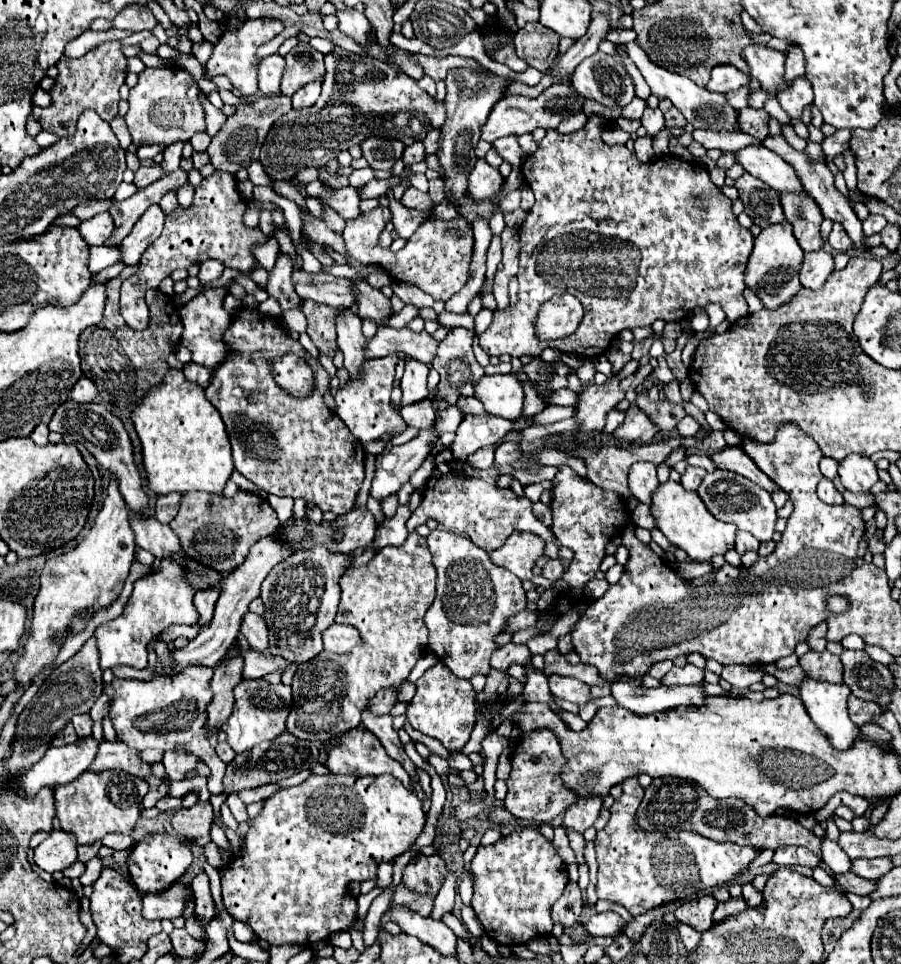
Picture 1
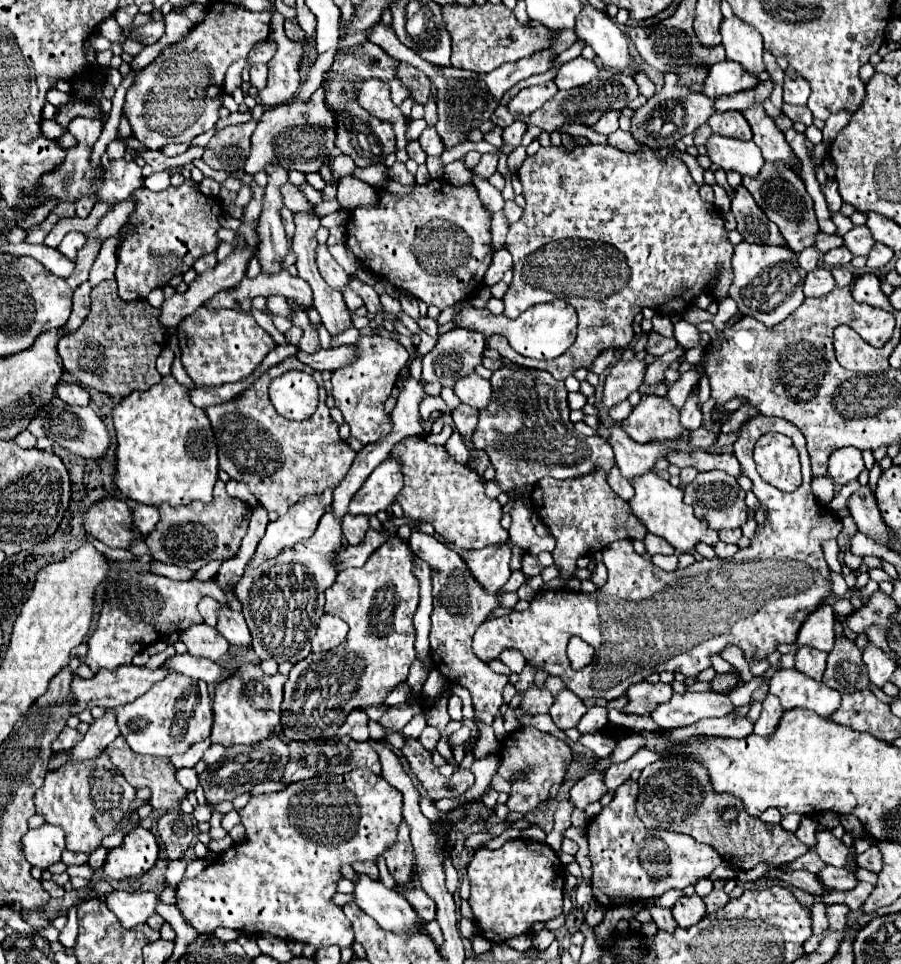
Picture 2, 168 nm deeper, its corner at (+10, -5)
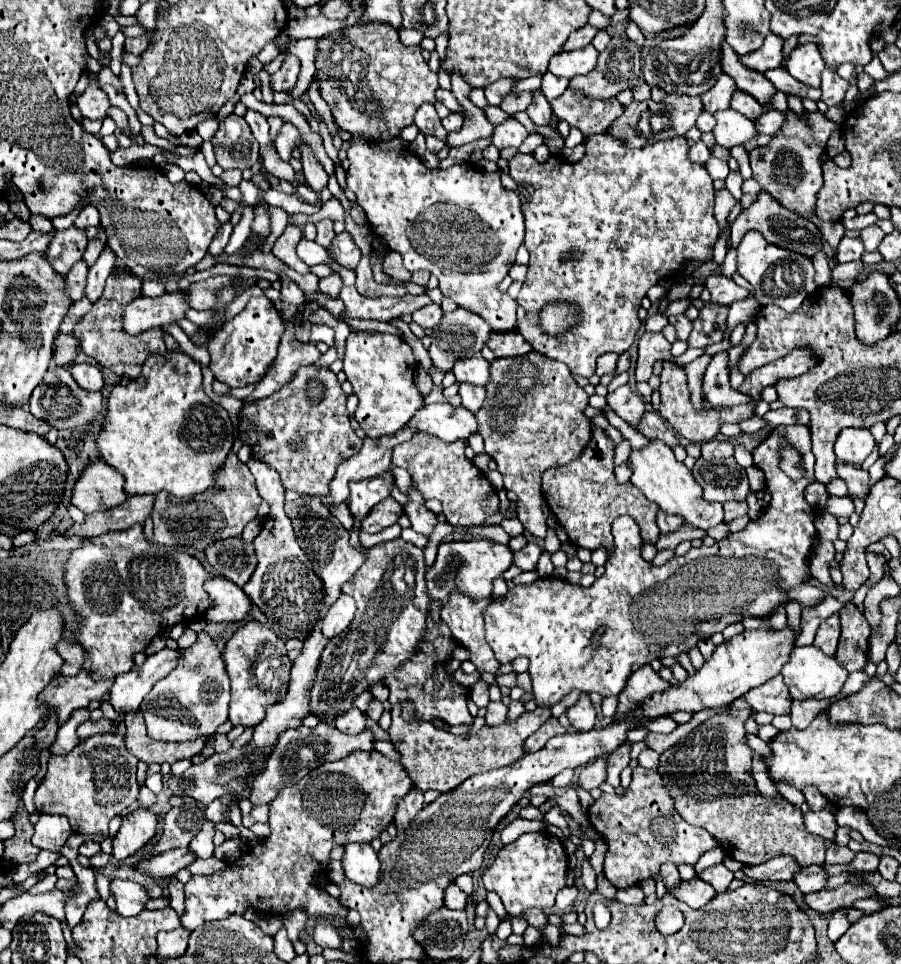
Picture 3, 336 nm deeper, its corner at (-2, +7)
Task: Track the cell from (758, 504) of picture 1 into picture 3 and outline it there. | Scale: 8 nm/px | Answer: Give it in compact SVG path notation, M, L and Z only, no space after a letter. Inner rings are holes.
M699 458L693 466L693 478L699 482L699 486L703 488L703 498L709 502L741 502L749 492L747 474L733 458Z

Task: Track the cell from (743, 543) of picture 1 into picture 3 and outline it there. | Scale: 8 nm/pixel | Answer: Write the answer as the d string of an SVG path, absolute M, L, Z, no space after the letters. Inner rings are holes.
M735 500L725 502L723 508L725 508L725 522L731 522L733 518L739 518L739 516L747 514L747 502L745 500L743 502L735 502Z

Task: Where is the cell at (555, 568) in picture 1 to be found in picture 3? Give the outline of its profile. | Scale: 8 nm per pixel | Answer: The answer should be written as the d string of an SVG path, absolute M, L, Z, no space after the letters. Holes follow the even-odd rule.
M527 542L521 550L513 552L513 564L517 568L521 568L523 572L525 570L535 570L537 560L539 560L539 554L541 554L541 548L535 542Z

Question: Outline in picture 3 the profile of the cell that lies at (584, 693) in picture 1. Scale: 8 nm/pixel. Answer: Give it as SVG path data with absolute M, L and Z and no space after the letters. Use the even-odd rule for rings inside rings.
M581 694L579 702L567 710L567 718L569 718L569 724L579 732L591 730L595 726L595 708L587 698L587 694Z

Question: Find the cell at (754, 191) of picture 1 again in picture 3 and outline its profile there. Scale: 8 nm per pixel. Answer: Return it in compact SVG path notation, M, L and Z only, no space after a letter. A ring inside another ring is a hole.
M763 192L759 194L759 200L749 206L747 210L743 210L737 220L731 224L731 240L733 240L733 248L729 252L735 252L737 244L741 242L741 238L749 232L749 230L757 230L761 232L771 244L779 246L779 248L785 248L785 250L791 250L791 252L797 252L797 254L803 254L807 258L813 258L819 250L823 250L823 234L821 230L813 224L813 222L807 222L805 218L801 216L795 216L795 212L783 208L779 202L775 202L771 198L771 194Z

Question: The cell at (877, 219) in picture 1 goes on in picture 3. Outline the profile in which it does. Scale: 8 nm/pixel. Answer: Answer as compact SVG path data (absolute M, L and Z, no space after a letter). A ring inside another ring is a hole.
M869 226L869 228L861 230L861 240L863 240L867 252L875 252L879 242L883 240L883 236L885 236L885 232L879 226Z

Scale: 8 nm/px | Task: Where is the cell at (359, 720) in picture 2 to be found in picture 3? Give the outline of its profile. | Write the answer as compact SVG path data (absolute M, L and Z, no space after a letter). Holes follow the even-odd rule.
M349 708L339 718L335 718L335 728L339 728L345 734L359 734L365 730L365 714L357 708Z

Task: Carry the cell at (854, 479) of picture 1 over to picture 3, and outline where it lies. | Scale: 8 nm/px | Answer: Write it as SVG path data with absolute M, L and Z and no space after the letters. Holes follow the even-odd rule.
M843 428L835 440L835 456L841 462L861 466L863 460L875 448L875 440L869 430L863 428Z

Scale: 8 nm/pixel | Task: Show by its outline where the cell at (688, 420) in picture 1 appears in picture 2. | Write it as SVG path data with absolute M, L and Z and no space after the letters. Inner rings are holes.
M697 392L689 394L685 406L681 408L681 424L685 430L697 430L701 426L701 410L697 406Z

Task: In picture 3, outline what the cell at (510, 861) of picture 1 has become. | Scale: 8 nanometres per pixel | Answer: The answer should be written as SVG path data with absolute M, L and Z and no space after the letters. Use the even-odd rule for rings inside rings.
M531 832L521 834L515 842L501 848L497 860L493 866L489 866L483 874L485 888L499 894L503 900L505 910L511 916L521 916L527 908L553 908L557 892L565 886L565 872L567 866L567 854L563 850L563 844L549 832Z

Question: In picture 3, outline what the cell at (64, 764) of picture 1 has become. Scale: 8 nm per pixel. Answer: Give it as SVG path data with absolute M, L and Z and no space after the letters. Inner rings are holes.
M163 648L157 654L147 656L141 666L133 666L129 672L119 674L111 688L111 704L117 712L139 710L141 700L151 692L157 680L165 678L177 666L179 650Z

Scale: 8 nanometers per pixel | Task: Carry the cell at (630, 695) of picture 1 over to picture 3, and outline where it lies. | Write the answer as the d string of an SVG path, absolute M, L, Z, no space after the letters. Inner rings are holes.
M781 674L767 680L759 688L753 688L751 692L745 694L745 698L757 712L763 710L763 712L769 712L773 716L789 714L791 712L791 702L793 702Z

